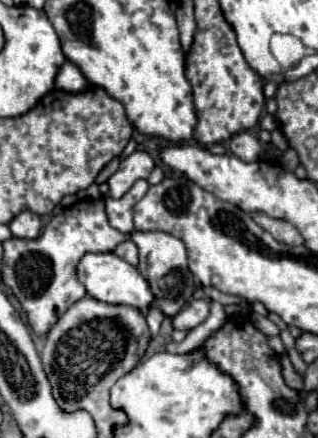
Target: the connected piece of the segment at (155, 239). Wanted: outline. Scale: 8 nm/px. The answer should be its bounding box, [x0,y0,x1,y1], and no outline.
[130,230,196,316]

